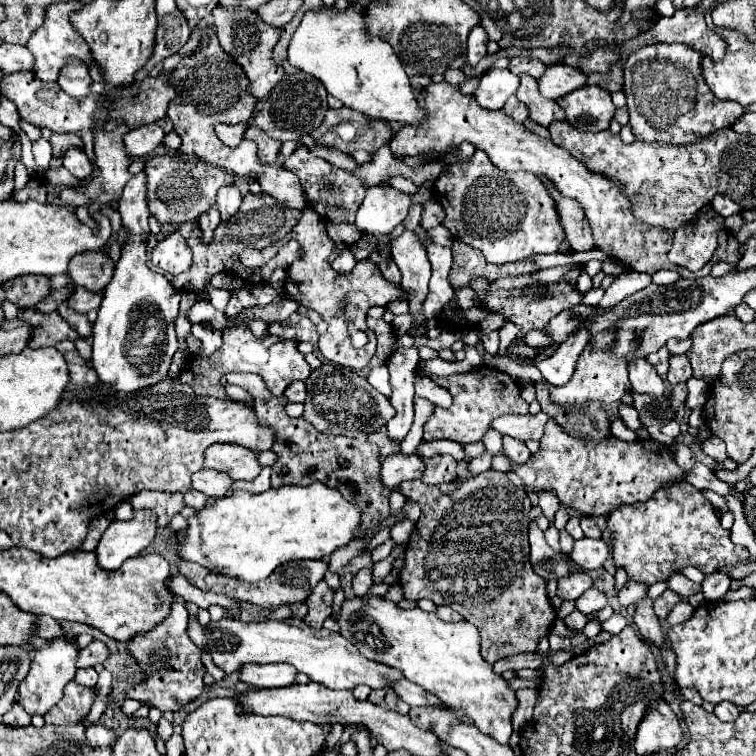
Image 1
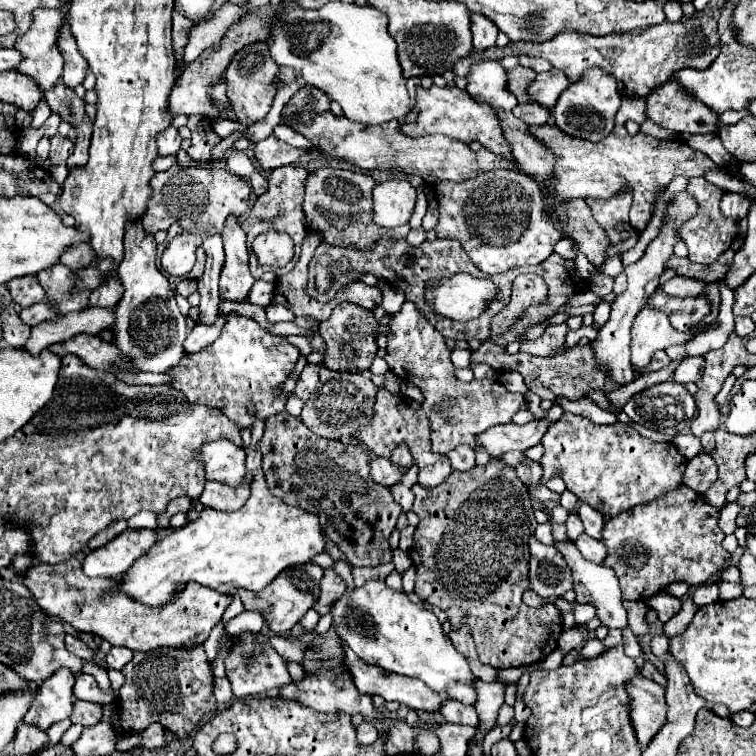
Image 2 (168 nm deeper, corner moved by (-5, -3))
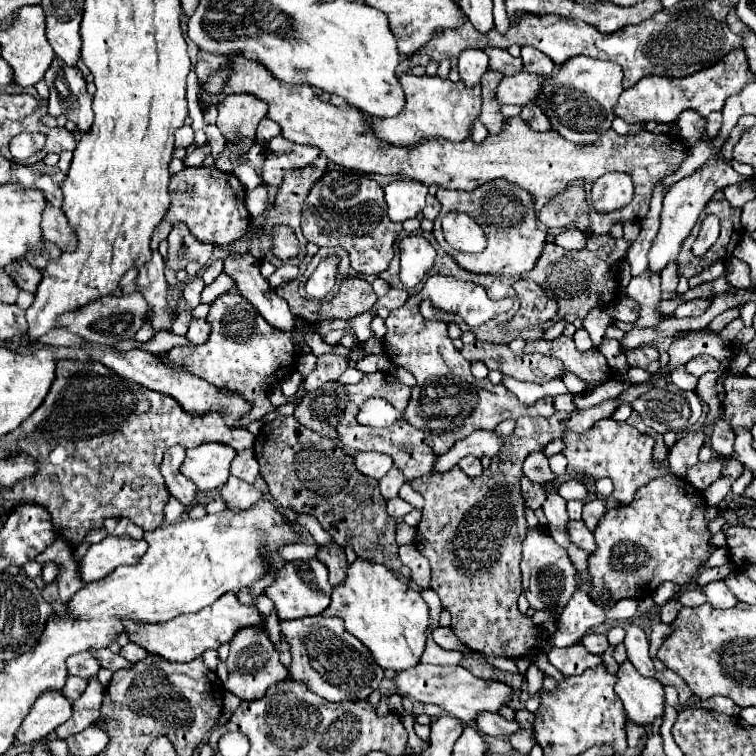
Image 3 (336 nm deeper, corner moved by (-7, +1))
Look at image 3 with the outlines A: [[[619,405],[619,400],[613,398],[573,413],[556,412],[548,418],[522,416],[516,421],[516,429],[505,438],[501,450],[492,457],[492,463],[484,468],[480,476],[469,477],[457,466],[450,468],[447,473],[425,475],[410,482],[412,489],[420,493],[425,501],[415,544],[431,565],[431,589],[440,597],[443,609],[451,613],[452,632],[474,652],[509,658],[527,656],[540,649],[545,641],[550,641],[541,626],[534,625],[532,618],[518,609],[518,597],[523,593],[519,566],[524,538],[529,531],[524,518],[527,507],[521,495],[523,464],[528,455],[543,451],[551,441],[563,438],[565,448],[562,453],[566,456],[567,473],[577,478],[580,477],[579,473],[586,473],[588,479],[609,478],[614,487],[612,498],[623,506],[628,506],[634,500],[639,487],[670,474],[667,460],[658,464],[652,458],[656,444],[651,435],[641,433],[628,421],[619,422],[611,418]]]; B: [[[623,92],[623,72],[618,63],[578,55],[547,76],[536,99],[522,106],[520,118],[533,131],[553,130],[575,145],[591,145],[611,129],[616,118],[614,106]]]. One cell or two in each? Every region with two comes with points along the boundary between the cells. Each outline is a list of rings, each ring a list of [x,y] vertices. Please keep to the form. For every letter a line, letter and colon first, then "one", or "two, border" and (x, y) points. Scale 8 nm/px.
A: two, border (610, 417), (600, 418), (585, 432), (570, 431), (563, 437)
B: two, border (532, 103), (542, 111), (553, 129)

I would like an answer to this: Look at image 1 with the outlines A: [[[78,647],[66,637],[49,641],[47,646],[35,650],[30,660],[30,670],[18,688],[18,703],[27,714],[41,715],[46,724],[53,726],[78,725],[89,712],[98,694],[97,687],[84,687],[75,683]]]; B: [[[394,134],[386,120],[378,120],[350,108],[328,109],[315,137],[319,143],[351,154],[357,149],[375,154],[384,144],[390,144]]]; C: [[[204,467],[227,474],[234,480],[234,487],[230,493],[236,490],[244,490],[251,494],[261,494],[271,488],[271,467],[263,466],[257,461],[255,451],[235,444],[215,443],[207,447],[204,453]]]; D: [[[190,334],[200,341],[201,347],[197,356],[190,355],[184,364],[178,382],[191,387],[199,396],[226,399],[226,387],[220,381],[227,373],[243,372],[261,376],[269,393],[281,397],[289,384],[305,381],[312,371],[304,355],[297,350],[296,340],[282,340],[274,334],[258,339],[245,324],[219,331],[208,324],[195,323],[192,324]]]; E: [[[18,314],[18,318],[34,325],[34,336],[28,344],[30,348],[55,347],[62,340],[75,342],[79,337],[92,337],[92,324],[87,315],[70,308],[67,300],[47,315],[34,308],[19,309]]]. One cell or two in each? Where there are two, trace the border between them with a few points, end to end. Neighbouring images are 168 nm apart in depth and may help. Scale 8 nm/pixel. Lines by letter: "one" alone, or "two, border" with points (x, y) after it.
A: two, border (74, 679), (65, 686), (60, 700), (44, 717)
B: one
C: two, border (262, 467), (253, 479), (234, 481)
D: two, border (222, 331), (219, 347), (208, 356), (197, 356)
E: two, border (56, 311), (68, 324), (79, 336)

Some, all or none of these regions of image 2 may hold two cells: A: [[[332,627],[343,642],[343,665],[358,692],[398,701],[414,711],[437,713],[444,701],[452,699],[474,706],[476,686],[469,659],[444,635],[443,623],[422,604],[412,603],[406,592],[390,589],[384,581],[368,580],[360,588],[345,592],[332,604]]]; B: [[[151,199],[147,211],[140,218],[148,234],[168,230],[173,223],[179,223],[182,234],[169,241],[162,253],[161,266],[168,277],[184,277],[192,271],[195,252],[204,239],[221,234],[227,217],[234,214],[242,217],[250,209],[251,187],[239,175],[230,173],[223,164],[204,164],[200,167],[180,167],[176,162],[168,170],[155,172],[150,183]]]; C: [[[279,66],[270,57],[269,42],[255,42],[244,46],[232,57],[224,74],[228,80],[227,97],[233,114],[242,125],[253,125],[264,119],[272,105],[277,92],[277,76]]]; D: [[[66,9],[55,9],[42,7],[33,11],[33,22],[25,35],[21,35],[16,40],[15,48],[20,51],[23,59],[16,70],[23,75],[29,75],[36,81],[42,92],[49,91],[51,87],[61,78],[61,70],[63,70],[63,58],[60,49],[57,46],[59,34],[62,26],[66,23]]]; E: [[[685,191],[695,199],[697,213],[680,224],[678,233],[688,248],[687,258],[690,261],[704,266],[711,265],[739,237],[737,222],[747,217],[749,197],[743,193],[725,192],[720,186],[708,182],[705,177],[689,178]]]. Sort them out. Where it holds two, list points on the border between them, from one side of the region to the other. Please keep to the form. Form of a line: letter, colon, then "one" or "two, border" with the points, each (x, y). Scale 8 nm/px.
A: two, border (343, 644), (366, 662), (419, 678), (433, 690), (444, 691), (448, 698)
B: one
C: one
D: one
E: two, border (725, 192), (719, 201), (719, 209), (723, 214), (737, 221)

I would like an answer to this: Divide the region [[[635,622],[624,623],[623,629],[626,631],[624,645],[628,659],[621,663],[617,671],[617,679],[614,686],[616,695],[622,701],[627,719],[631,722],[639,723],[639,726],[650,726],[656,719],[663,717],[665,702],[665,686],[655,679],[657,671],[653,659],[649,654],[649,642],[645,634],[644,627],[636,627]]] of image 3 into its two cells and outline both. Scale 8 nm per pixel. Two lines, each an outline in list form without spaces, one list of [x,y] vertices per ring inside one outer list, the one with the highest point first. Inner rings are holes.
[[[635,622],[624,623],[623,629],[626,631],[624,645],[628,660],[638,670],[640,675],[655,678],[657,671],[654,666],[653,659],[649,654],[649,642],[645,634],[644,627],[636,627]]]
[[[628,659],[619,668],[614,689],[623,703],[627,719],[639,726],[650,726],[663,717],[667,706],[665,686],[655,678],[640,675]]]

